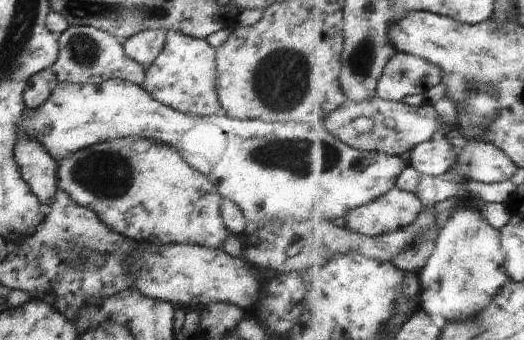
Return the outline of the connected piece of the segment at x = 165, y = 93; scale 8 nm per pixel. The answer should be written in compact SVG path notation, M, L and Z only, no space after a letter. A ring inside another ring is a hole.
M170 29L166 31L162 53L154 59L154 63L145 66L142 87L160 103L198 117L223 115L214 87L216 79L216 50L206 39L195 38L182 31Z

